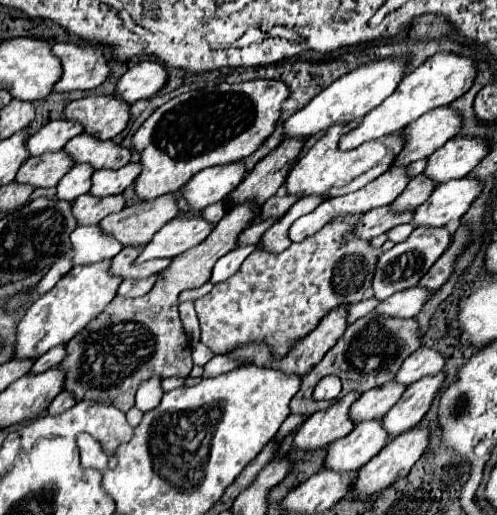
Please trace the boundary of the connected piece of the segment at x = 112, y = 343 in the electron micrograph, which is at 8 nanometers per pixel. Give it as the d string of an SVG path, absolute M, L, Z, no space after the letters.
M238 205L230 209L212 233L194 249L174 257L166 269L156 275L154 287L136 299L112 299L112 303L80 331L66 345L66 357L60 367L64 369L64 391L76 401L110 399L120 411L134 407L134 395L140 383L152 377L188 377L192 369L190 343L184 335L178 317L178 295L184 289L194 289L210 279L214 263L234 249L236 237L244 225L252 221L252 209Z

